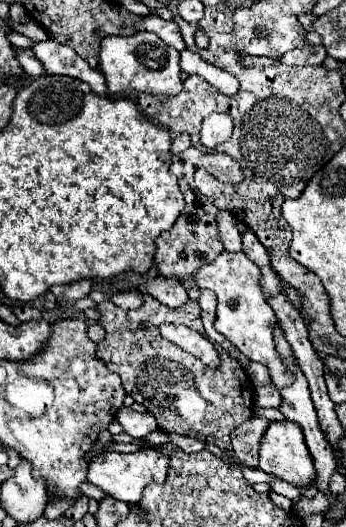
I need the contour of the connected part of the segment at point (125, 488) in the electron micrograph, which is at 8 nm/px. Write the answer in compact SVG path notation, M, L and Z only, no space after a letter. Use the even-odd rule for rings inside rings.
M141 449L135 453L101 453L91 459L89 471L87 471L87 481L103 489L107 495L113 499L125 501L129 505L137 505L141 499L141 493L145 485L149 483L163 483L167 477L167 467L169 467L169 455L159 453L155 449Z

